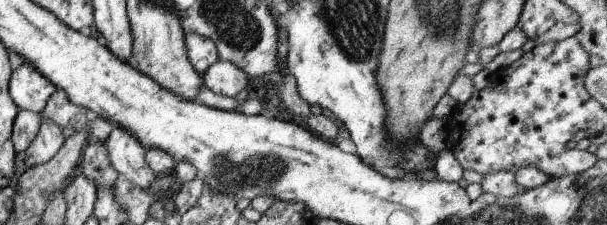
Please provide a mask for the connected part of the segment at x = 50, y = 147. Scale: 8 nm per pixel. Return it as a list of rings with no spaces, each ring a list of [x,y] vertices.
[[[41,118],[39,131],[24,151],[24,169],[49,161],[62,146],[61,127],[51,120]]]

